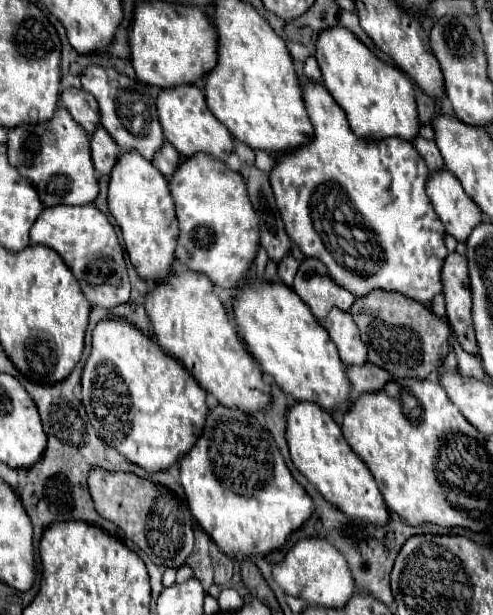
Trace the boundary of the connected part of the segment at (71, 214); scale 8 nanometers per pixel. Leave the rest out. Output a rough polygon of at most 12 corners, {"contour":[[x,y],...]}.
{"contour":[[93,204],[45,208],[31,244],[55,250],[91,306],[129,302],[115,228]]}

